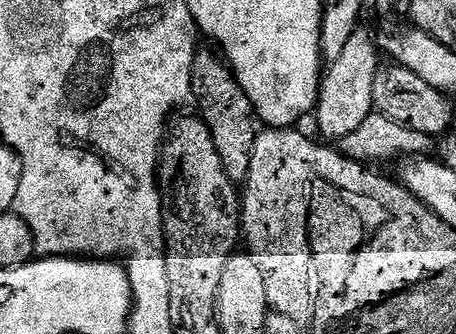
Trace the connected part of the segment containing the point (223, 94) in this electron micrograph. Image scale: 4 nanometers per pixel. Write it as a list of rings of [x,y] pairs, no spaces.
[[[196,50],[191,66],[191,98],[194,106],[199,106],[198,114],[213,137],[213,145],[217,145],[217,157],[221,157],[221,165],[225,165],[225,173],[232,181],[243,181],[249,173],[257,134],[257,116],[250,101],[243,96],[230,66],[216,55],[211,51]]]

